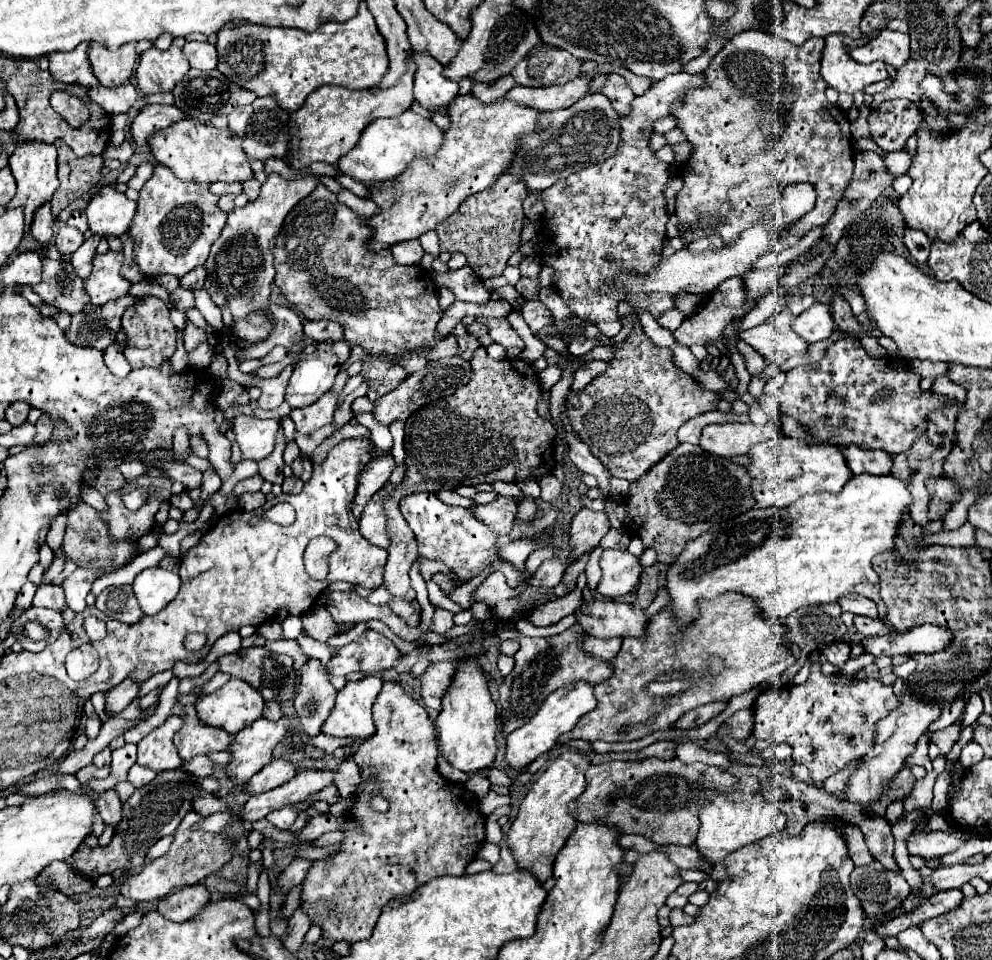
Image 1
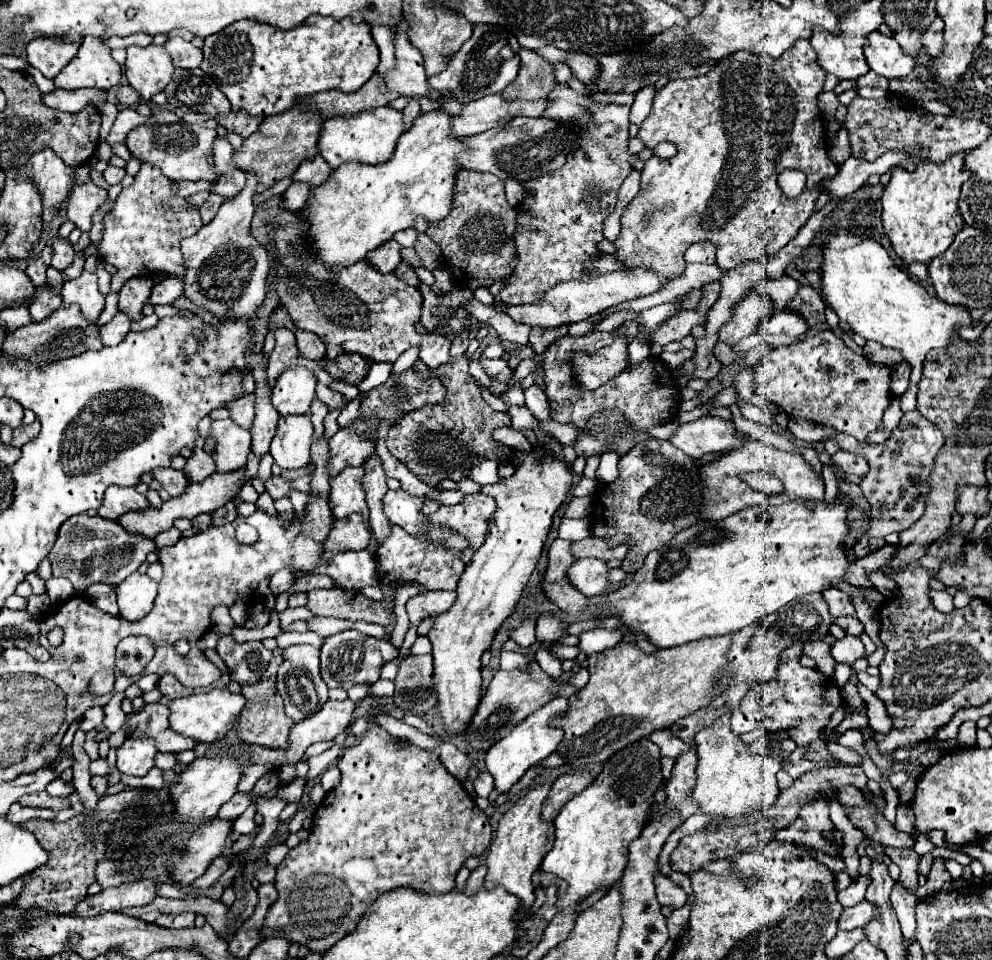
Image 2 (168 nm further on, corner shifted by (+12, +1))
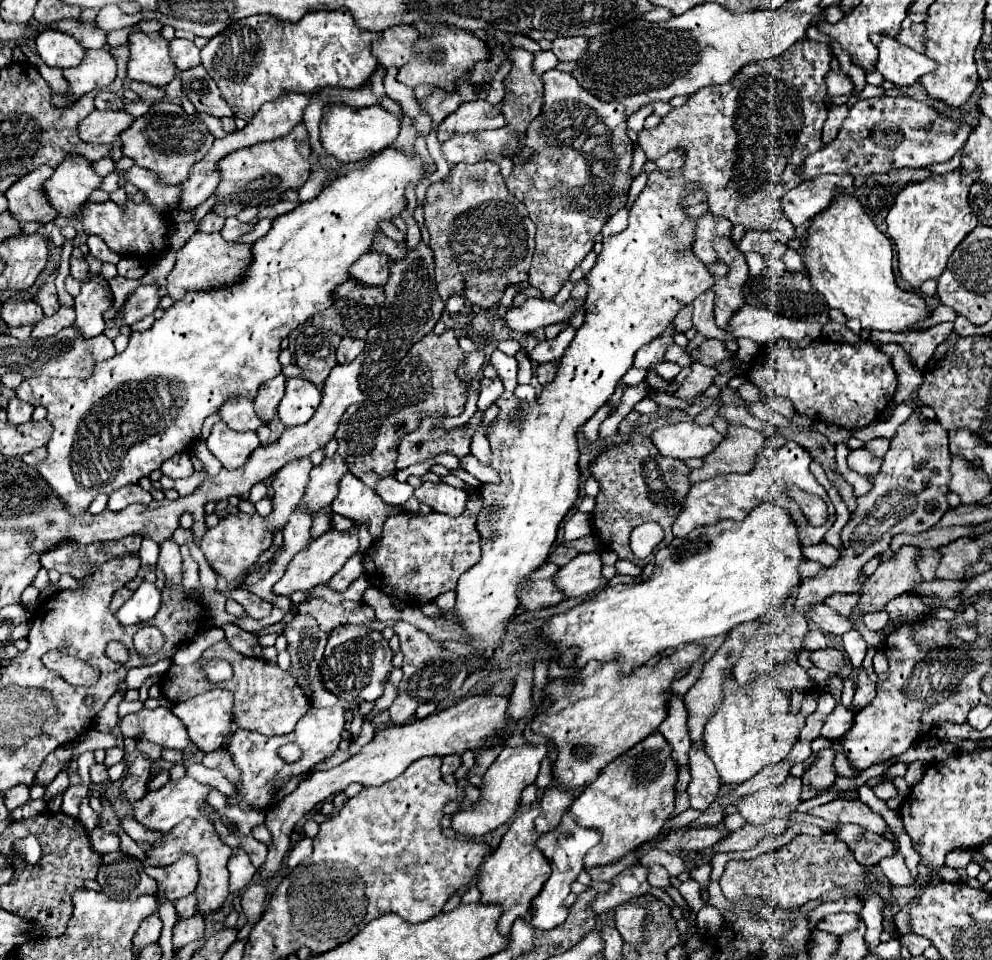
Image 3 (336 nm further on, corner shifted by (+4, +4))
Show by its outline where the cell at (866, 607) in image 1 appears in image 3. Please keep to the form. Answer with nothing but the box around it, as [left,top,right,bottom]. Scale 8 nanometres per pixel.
[825,594,859,616]

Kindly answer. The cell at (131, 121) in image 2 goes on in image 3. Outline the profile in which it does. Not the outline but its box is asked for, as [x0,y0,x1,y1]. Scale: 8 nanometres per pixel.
[81,110,135,144]

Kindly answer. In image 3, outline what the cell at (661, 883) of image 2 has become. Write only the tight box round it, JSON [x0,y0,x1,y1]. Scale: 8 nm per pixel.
[649,864,671,890]

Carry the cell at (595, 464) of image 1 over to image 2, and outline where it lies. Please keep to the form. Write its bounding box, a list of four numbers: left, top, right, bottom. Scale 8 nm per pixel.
[525,385,549,421]

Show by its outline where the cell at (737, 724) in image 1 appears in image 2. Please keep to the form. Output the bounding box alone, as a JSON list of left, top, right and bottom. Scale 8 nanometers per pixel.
[693,713,781,823]

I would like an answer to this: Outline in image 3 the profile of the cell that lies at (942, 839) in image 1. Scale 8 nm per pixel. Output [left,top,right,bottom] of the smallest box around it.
[811,798,887,834]

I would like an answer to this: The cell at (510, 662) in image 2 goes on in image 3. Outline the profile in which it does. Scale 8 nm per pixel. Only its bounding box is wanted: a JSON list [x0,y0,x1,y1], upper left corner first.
[451,744,549,838]

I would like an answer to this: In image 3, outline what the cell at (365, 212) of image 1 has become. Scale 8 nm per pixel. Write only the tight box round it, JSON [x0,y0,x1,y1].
[239,218,273,242]

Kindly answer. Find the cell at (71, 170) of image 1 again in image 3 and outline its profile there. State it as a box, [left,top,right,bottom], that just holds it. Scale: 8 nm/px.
[5,164,57,224]

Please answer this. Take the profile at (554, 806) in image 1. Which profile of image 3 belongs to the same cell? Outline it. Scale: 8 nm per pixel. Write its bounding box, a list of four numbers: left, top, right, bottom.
[477,808,551,934]

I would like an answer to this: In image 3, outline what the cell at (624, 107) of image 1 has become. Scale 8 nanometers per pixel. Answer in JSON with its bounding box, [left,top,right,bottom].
[551,36,589,62]

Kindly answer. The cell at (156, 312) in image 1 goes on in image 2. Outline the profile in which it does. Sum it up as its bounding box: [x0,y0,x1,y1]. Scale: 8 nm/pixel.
[119,277,153,321]

